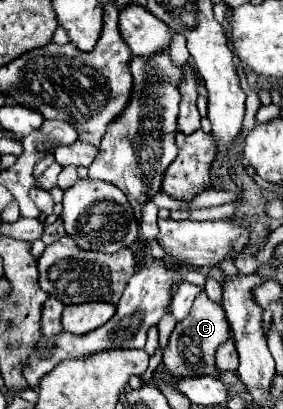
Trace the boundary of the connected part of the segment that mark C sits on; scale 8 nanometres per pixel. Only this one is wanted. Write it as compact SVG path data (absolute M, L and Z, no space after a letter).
M202 292L190 310L190 314L180 320L170 334L168 346L164 348L164 366L172 376L176 378L192 378L192 376L212 376L220 378L220 370L216 368L214 354L220 344L224 344L230 338L230 324L226 320L226 314L220 304L212 302L206 292Z

